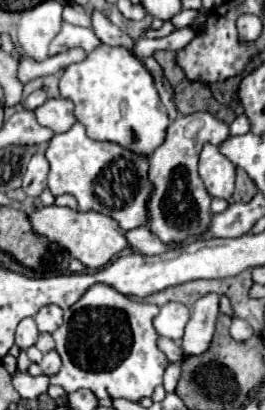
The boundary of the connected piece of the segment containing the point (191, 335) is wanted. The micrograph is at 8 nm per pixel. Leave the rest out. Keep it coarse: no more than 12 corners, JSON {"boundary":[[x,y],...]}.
{"boundary":[[215,293],[195,301],[181,339],[185,357],[209,349],[219,315]]}

